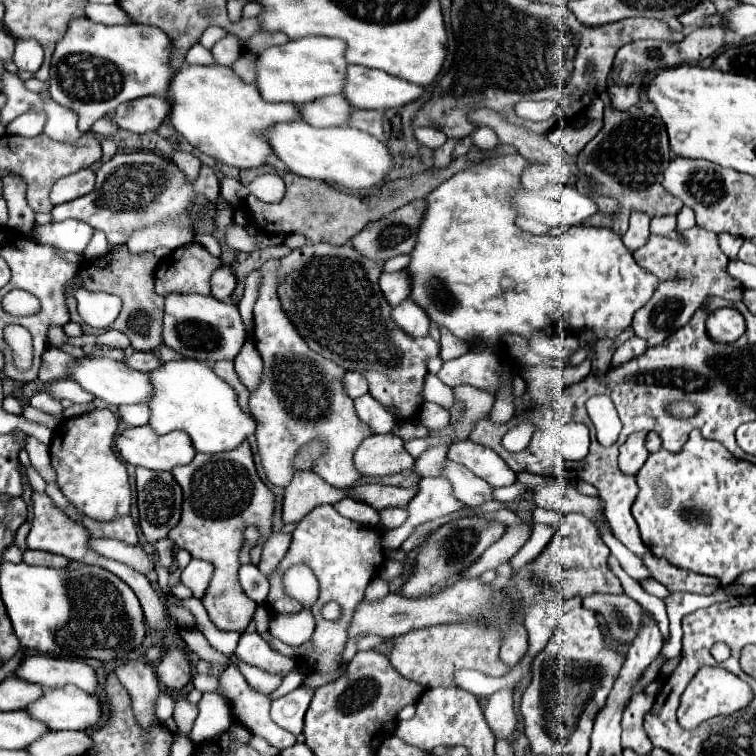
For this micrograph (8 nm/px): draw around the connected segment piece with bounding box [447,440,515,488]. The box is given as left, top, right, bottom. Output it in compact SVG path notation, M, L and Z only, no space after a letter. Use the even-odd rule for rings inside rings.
M461 440L449 446L447 458L457 464L463 464L475 476L489 482L493 488L511 486L515 482L515 472L505 464L505 460L499 454L495 454L495 450L487 446Z

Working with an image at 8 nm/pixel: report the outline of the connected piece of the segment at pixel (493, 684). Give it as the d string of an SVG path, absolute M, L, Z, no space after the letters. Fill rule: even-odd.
M521 664L511 668L511 672L507 676L501 676L501 678L491 678L491 676L477 672L477 670L457 670L453 674L453 680L455 680L457 688L463 688L475 696L491 696L499 688L505 688L505 686L513 688L519 682L523 672L525 670L521 668Z

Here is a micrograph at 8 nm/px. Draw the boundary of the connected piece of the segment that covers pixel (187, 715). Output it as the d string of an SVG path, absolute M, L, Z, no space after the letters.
M187 698L177 700L177 702L175 702L173 718L175 718L177 726L179 726L179 732L181 732L181 734L187 734L187 732L191 730L191 726L193 726L195 718L197 718L197 706L191 704Z

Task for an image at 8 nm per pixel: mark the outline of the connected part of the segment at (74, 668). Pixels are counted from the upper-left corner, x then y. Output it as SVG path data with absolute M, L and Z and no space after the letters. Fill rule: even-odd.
M25 654L15 676L25 682L35 682L45 690L75 684L83 692L93 694L97 688L97 676L91 666L75 658L57 658L49 654Z

